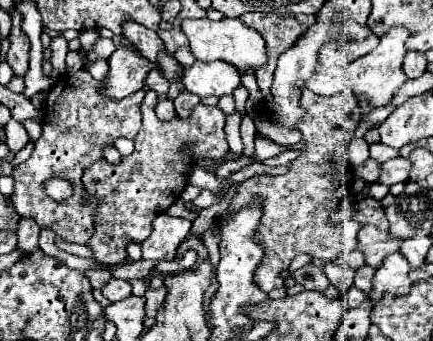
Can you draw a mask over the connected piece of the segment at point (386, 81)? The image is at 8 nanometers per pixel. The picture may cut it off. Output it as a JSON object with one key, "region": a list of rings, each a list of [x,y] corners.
{"region":[[[400,26],[398,28],[392,28],[388,30],[382,38],[380,38],[380,44],[378,48],[374,48],[370,54],[354,60],[350,66],[348,66],[348,76],[350,76],[350,82],[346,84],[348,90],[352,90],[352,94],[356,96],[358,102],[366,100],[370,108],[378,108],[378,106],[388,106],[390,100],[394,98],[394,94],[400,90],[400,86],[408,80],[404,70],[402,70],[402,60],[406,56],[406,38],[410,36],[410,32],[402,30]]]}

